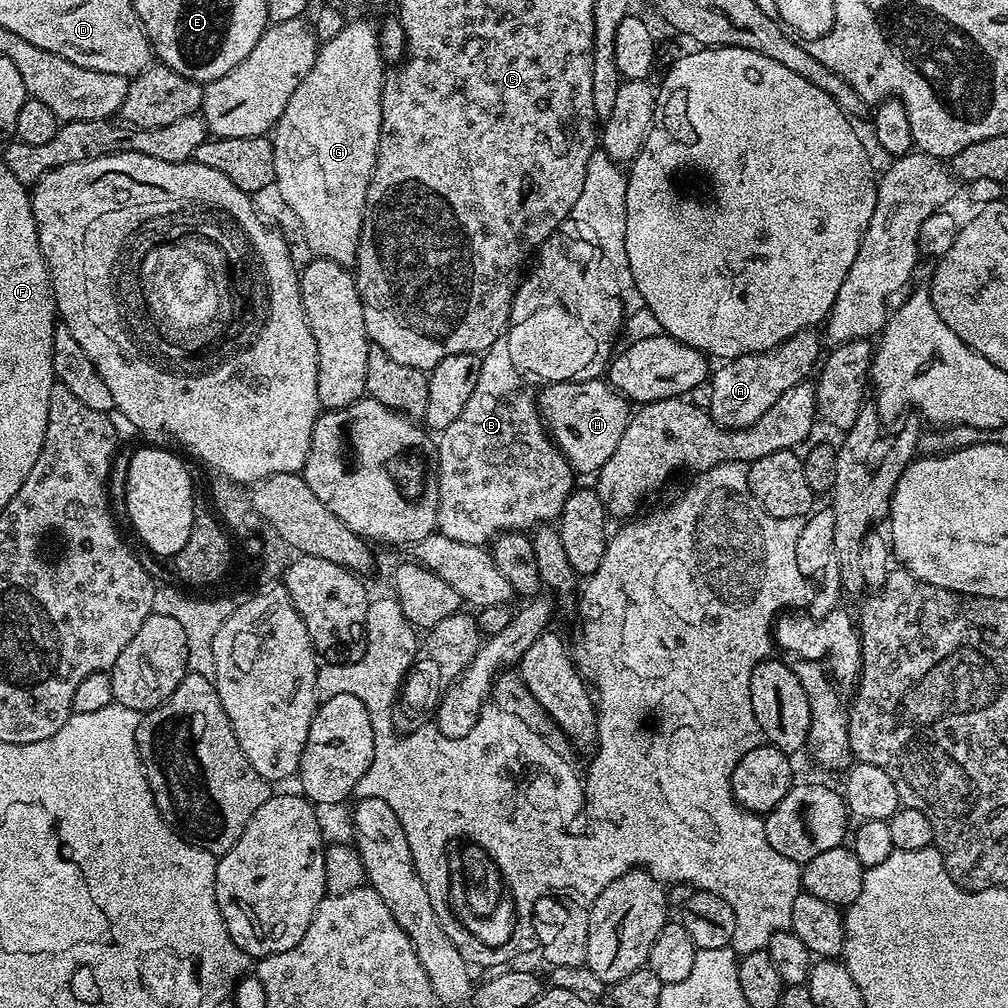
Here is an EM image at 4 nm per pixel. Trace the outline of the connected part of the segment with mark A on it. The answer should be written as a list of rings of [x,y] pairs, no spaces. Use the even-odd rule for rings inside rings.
[[[805,330],[765,352],[723,361],[719,365],[720,369],[717,372],[715,369],[710,376],[712,393],[708,396],[706,408],[712,414],[712,421],[730,429],[748,428],[758,422],[758,418],[762,418],[762,414],[766,414],[766,410],[770,410],[770,406],[774,406],[774,402],[778,402],[786,390],[798,386],[813,375],[822,360],[822,336],[818,333],[816,330]]]

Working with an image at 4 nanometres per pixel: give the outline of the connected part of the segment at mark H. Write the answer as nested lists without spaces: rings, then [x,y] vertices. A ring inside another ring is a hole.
[[[607,379],[563,380],[560,384],[548,384],[538,392],[540,415],[555,445],[564,459],[577,473],[595,474],[614,454],[622,433],[628,425],[629,401],[625,400]]]

